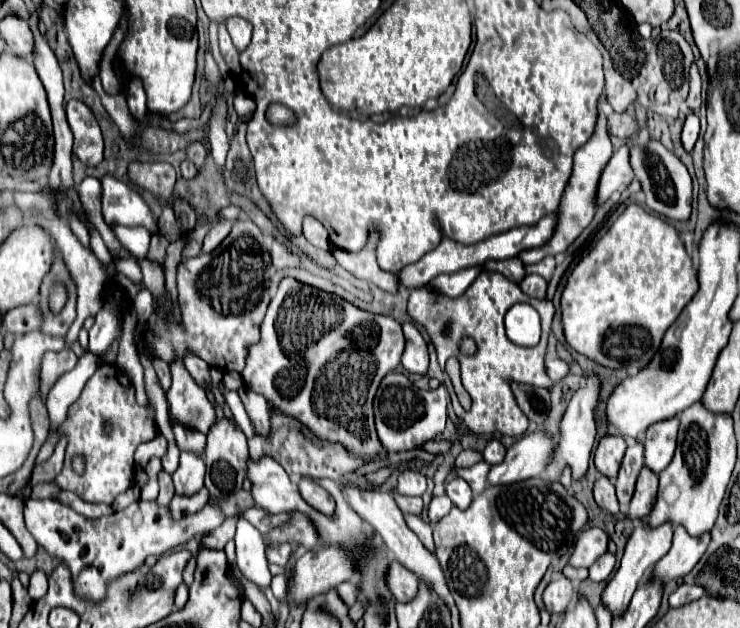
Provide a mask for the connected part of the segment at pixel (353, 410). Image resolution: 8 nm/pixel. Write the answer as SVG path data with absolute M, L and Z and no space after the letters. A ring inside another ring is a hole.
M285 278L281 280L277 294L271 298L267 314L261 322L261 342L247 348L247 362L241 376L247 388L265 396L275 410L297 418L317 438L341 444L349 454L355 454L365 462L375 462L385 460L387 450L379 442L375 430L373 398L383 376L395 368L393 362L399 364L403 346L405 338L401 324L391 316L363 312L335 294L305 286L293 278Z

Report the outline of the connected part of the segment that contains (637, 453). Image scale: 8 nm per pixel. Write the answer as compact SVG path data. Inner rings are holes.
M631 442L627 446L627 452L625 452L625 458L623 458L617 482L615 482L617 498L619 498L619 504L621 504L623 510L629 506L629 500L633 496L635 482L637 482L641 468L643 468L643 444Z

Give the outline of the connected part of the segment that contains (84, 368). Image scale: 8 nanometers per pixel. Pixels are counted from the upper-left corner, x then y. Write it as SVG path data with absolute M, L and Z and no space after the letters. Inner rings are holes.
M83 354L81 358L81 366L75 366L73 370L65 372L57 382L55 386L51 388L49 396L47 396L47 412L49 412L49 436L45 440L45 444L41 446L39 450L39 456L37 456L37 462L45 462L53 450L55 450L55 444L59 440L59 426L65 422L67 418L67 408L79 398L83 386L87 384L87 380L95 374L99 366L99 358L95 354Z

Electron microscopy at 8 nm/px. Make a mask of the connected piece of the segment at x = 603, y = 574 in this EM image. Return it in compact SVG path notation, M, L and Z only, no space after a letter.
M611 552L603 554L591 568L589 568L589 578L593 582L601 582L601 580L607 580L609 574L613 572L613 566L615 566L615 556Z

